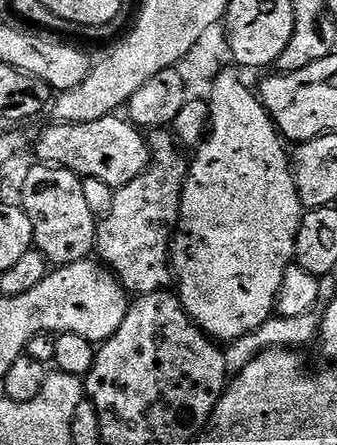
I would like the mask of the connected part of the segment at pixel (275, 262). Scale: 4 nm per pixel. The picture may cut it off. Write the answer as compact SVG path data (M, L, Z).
M222 68L220 73L213 81L213 95L208 99L209 102L209 123L211 128L207 136L202 140L196 150L197 158L192 158L191 164L187 169L185 187L181 191L181 216L179 218L179 232L171 245L171 265L175 270L175 277L181 280L181 290L179 296L182 305L189 313L190 317L209 334L210 337L221 343L236 341L238 337L247 335L255 331L264 321L270 320L274 316L277 296L281 290L281 284L285 278L285 273L290 265L294 264L297 251L297 232L301 226L303 216L303 206L297 194L297 184L293 178L291 168L291 157L285 148L286 142L283 140L278 128L273 123L265 106L262 105L260 96L253 93L241 82L241 77L236 73L236 68Z

